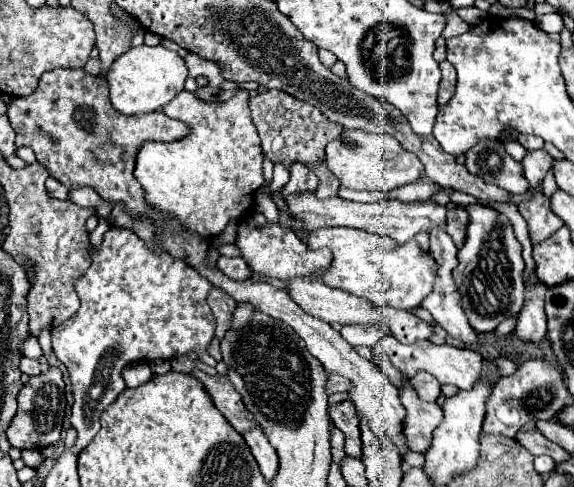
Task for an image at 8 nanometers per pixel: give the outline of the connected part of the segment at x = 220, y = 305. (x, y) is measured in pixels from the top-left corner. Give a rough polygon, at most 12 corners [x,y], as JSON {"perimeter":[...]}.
{"perimeter":[[223,289],[209,293],[209,305],[217,319],[215,335],[221,339],[231,325],[235,301]]}

